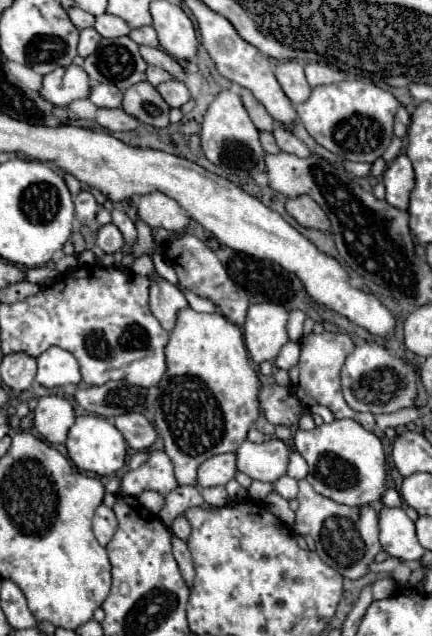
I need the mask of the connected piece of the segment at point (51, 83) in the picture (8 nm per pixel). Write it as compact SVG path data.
M75 64L67 68L53 70L43 76L43 84L39 94L53 102L55 106L67 106L73 100L89 96L89 78L87 72Z

